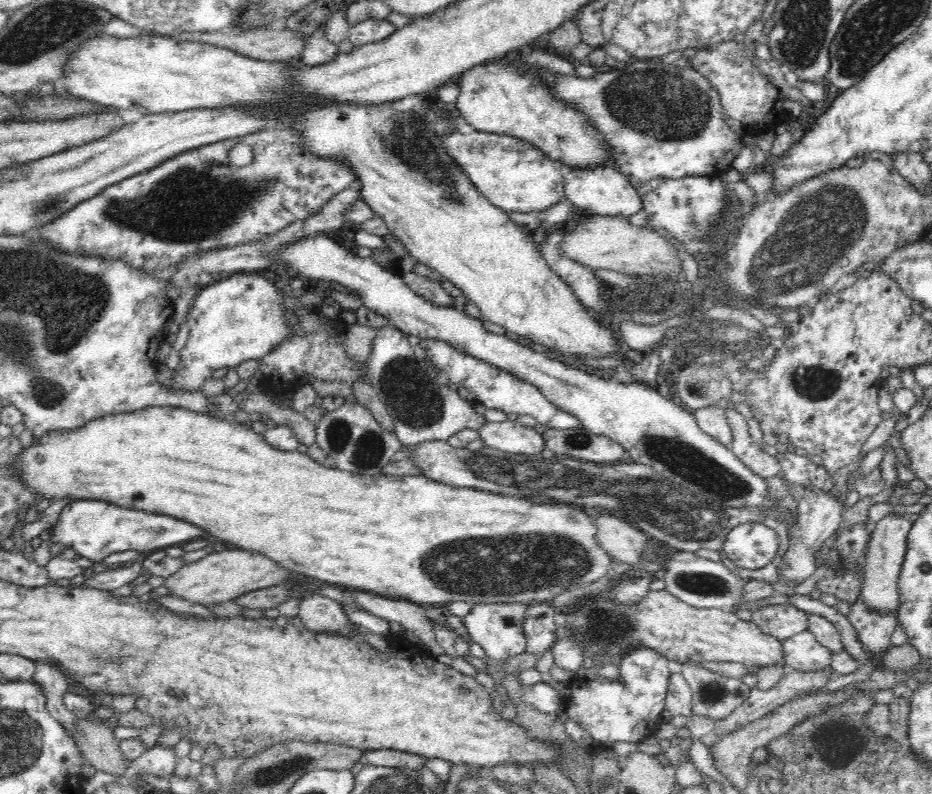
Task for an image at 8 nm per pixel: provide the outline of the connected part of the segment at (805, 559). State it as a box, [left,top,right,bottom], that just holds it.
[778,481,845,584]

